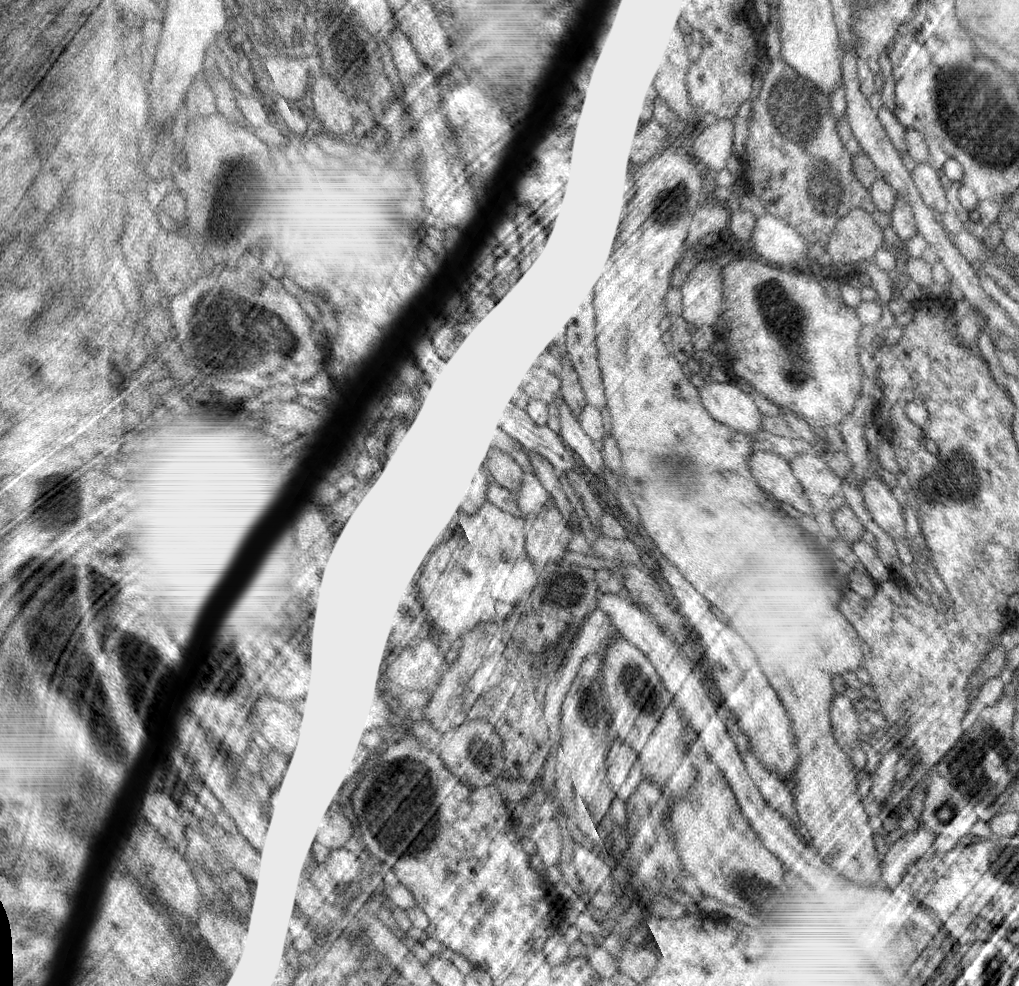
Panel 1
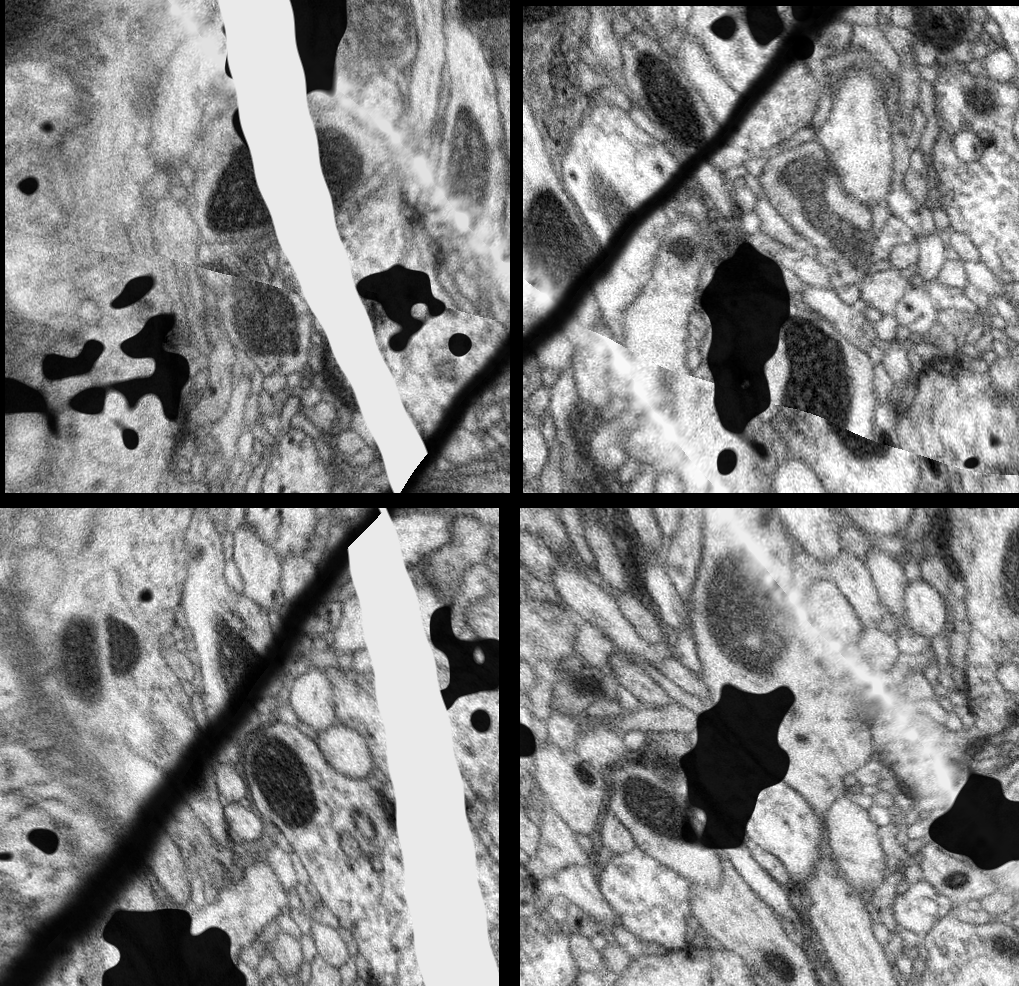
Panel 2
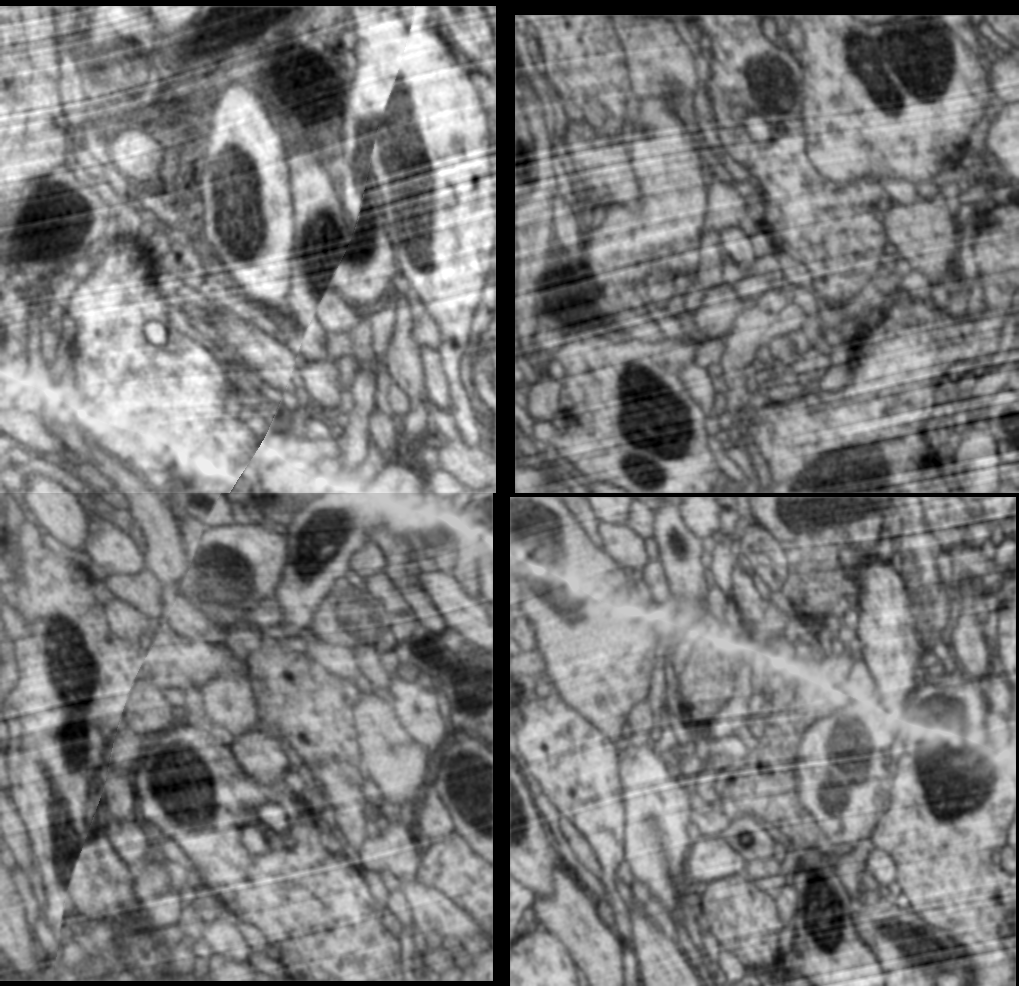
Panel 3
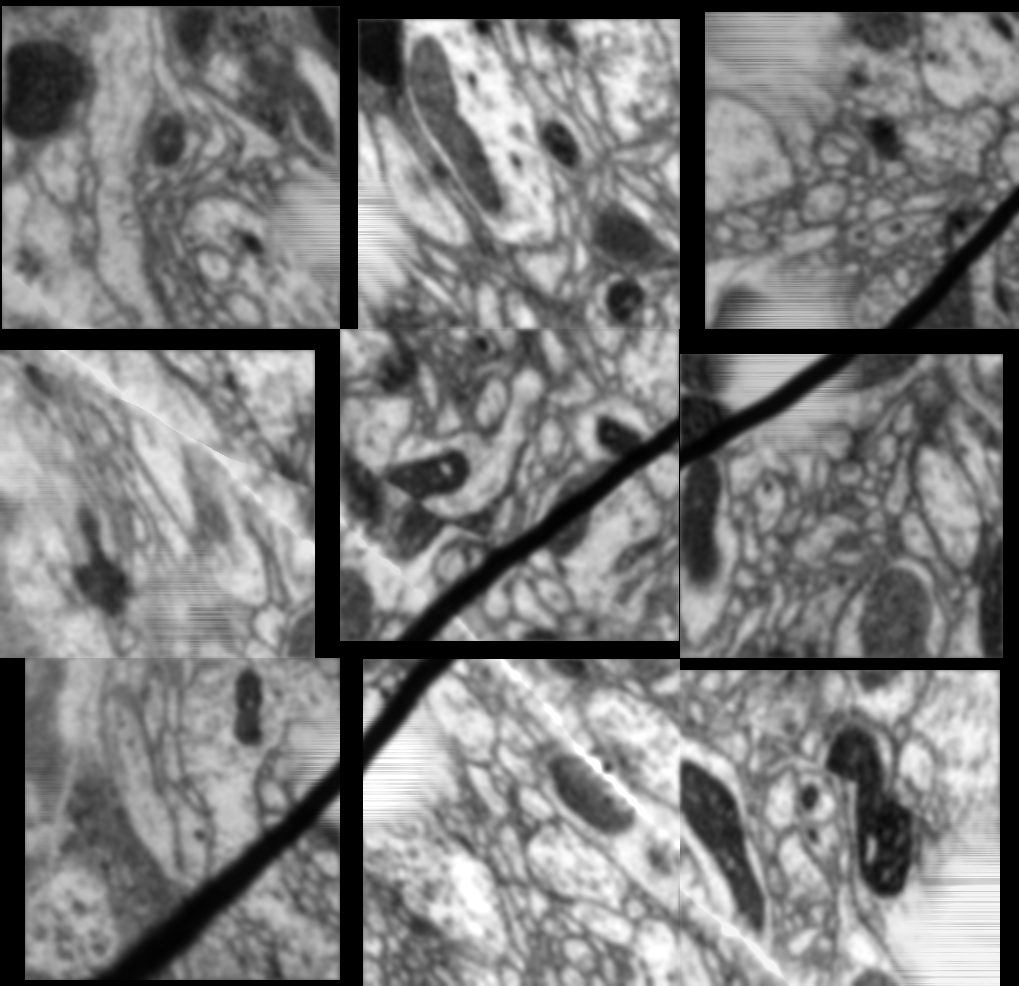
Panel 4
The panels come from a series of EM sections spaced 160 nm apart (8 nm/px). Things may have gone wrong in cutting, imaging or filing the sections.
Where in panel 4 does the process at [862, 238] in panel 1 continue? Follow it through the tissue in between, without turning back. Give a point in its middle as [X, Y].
[824, 202]

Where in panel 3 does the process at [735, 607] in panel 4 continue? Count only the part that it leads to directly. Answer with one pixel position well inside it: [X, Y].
[708, 681]

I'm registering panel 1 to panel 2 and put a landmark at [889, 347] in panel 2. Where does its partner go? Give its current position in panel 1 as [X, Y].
[873, 291]

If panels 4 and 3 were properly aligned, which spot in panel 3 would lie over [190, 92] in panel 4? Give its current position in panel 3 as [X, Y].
[105, 174]

